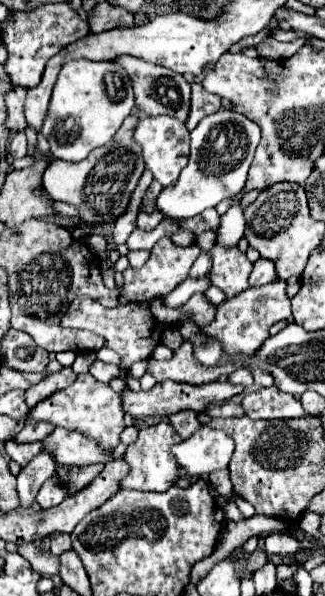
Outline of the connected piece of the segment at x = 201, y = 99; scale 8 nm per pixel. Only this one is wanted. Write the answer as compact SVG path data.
M192 84L192 104L190 104L190 116L186 120L188 131L192 131L204 116L216 110L220 110L220 98L216 94L206 92L202 84Z

